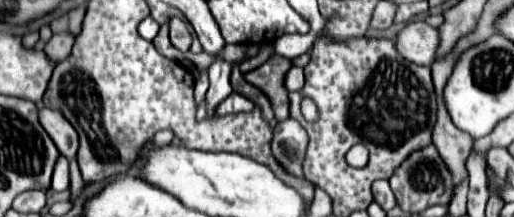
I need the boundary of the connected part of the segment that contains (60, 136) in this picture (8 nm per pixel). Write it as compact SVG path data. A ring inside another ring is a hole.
M47 107L39 109L39 123L49 133L49 137L55 141L61 155L65 155L67 159L73 159L77 155L77 147L79 147L77 131L59 111L47 109Z

